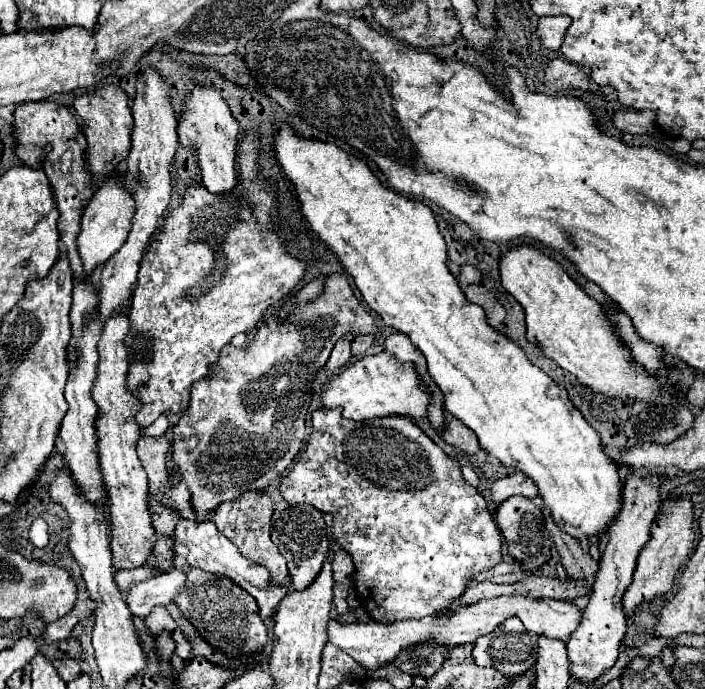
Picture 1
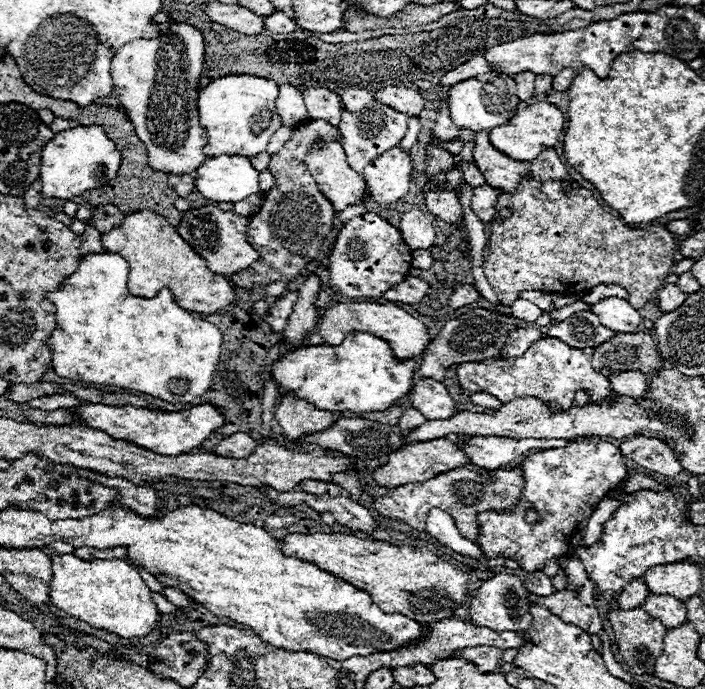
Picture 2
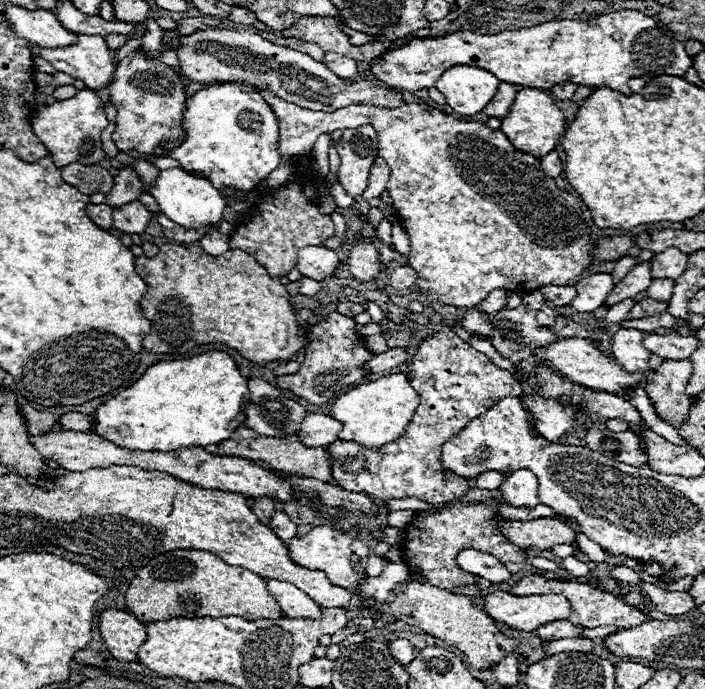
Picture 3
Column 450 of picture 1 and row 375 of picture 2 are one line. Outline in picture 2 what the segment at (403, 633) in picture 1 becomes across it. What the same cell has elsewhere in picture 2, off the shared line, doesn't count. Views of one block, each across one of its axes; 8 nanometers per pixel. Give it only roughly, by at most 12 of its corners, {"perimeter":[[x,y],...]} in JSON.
{"perimeter":[[626,370],[608,380],[616,394],[638,398],[646,394],[650,376]]}

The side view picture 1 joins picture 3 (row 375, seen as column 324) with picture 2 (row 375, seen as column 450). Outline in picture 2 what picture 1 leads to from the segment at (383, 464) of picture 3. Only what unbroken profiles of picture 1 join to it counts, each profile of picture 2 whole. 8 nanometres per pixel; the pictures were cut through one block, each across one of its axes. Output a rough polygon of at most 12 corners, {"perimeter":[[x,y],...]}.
{"perimeter":[[542,338],[522,358],[464,362],[466,396],[502,404],[538,396],[558,408],[578,388],[598,402],[610,382],[594,348]]}

